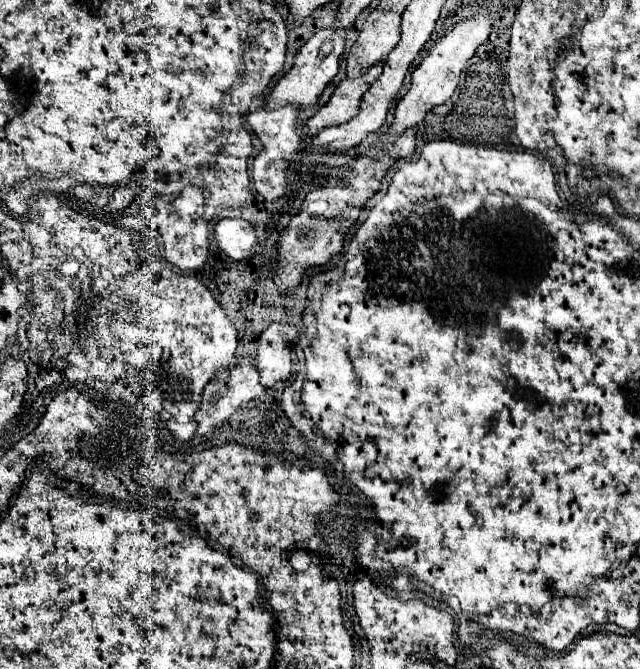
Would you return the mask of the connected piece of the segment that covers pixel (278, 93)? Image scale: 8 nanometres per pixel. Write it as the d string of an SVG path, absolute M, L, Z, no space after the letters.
M328 28L318 30L298 50L298 54L294 58L292 70L276 84L276 88L268 96L266 108L280 108L282 104L298 104L298 108L314 106L318 102L318 96L324 92L326 84L336 76L338 64L340 64L340 56L344 52L344 46L346 46L346 38L338 36L336 30L328 30Z

